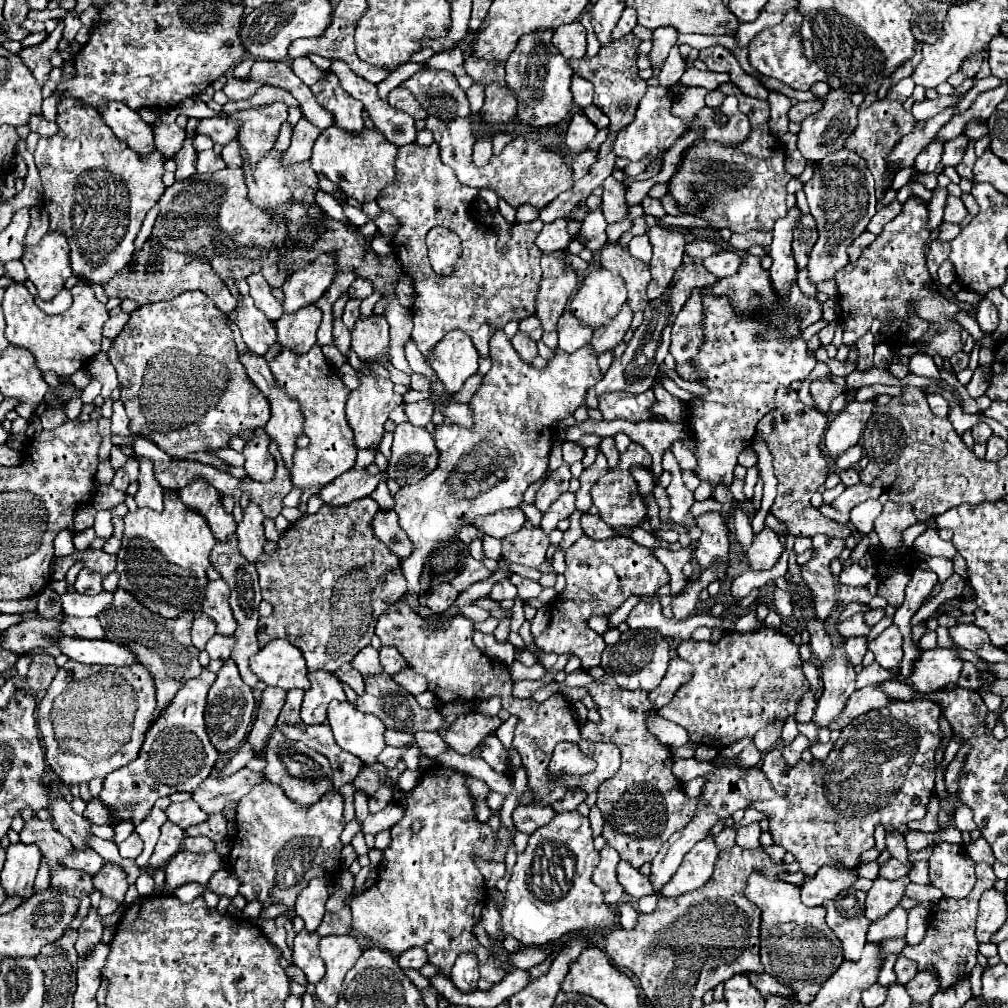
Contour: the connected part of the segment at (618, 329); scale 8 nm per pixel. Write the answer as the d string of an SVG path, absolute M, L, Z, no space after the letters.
M624 304L622 310L618 312L618 316L614 320L610 320L610 324L606 324L606 328L594 330L592 340L590 340L590 346L594 348L596 356L602 354L602 352L614 350L622 342L626 330L630 328L630 322L632 322L632 312Z

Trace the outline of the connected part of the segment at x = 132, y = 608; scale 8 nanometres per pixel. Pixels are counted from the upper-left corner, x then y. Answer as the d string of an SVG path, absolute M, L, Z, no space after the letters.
M120 588L114 592L112 604L98 616L100 624L106 628L106 638L108 640L118 640L124 644L130 644L134 652L138 652L138 658L142 664L152 672L154 682L156 682L156 694L158 694L158 712L170 702L174 692L190 680L198 678L200 672L204 670L198 662L198 650L190 642L190 628L194 616L178 616L174 620L162 618L148 608L142 608L134 596L128 592L122 592Z

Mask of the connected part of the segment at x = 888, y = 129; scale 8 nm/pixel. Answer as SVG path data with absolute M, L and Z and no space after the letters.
M904 78L898 84L894 84L888 90L888 96L884 100L876 100L872 106L868 106L866 110L858 112L858 126L854 128L852 136L846 140L844 148L850 152L856 152L858 156L862 156L862 160L868 164L868 170L872 172L875 180L876 198L879 200L885 191L891 187L892 179L886 178L886 156L892 152L892 148L898 144L898 140L906 134L910 134L914 130L914 116L910 112L904 112L902 104L906 102L906 98L912 96L914 90L914 80L912 78Z

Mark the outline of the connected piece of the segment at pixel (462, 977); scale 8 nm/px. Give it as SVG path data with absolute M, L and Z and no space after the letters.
M470 954L458 956L454 962L450 980L460 988L460 990L474 990L478 982L478 962Z

